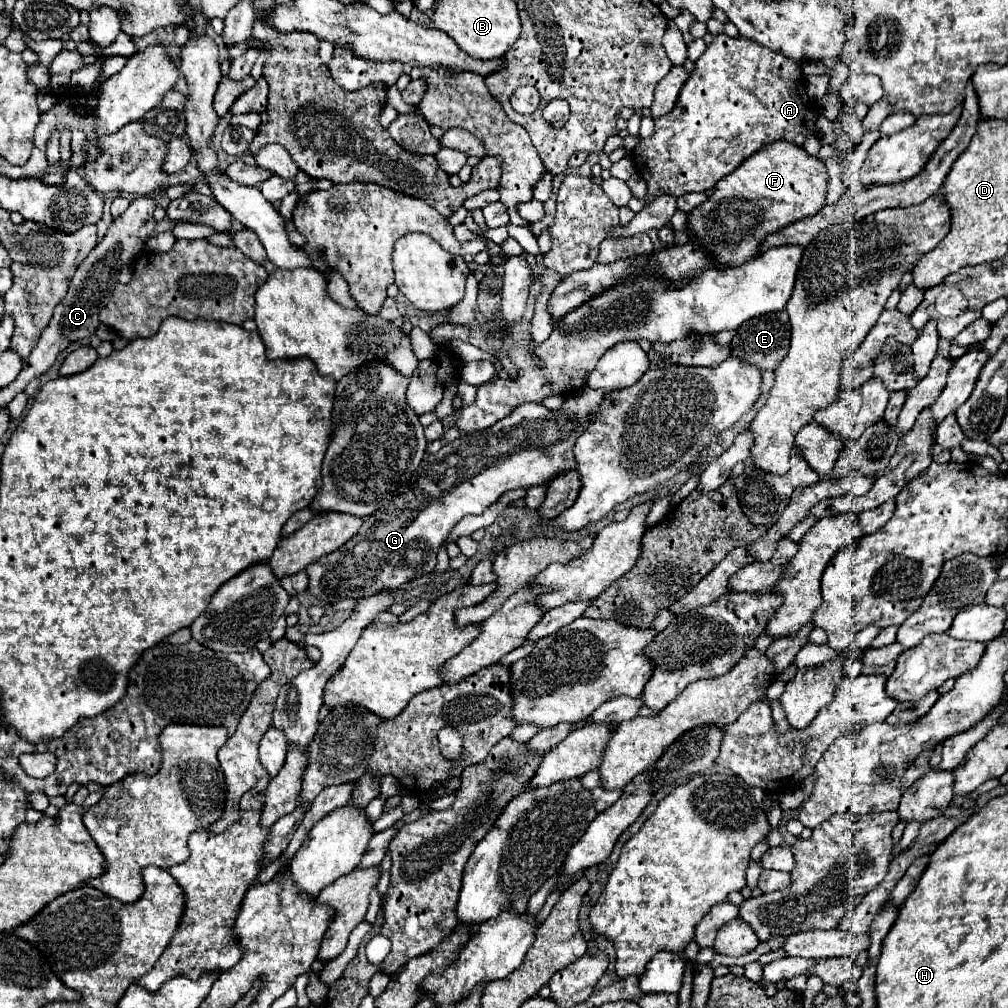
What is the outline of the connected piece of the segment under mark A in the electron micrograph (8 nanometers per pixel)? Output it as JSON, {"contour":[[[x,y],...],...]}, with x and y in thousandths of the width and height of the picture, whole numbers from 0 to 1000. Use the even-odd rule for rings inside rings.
{"contour":[[[720,34],[710,36],[708,42],[702,44],[700,52],[690,60],[690,69],[679,83],[669,109],[651,117],[651,131],[645,137],[639,137],[627,149],[627,161],[643,185],[641,198],[645,200],[657,192],[667,192],[673,196],[683,190],[702,190],[712,179],[728,171],[740,157],[770,139],[782,139],[796,145],[800,135],[812,131],[812,109],[812,101],[804,99],[800,93],[798,75],[792,62],[768,50],[760,50],[748,40],[724,38]]]}

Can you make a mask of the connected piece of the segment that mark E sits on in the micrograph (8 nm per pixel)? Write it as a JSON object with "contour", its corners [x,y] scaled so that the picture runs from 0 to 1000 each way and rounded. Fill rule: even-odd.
{"contour":[[[780,308],[756,312],[738,319],[726,335],[726,353],[750,361],[754,367],[768,367],[782,351],[784,317]]]}

